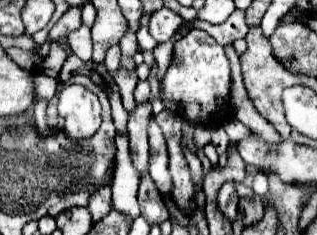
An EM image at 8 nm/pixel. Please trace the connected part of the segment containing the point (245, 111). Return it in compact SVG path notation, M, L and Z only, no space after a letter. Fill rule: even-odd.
M234 61L230 63L232 67L232 107L234 107L234 117L248 125L254 133L258 133L266 143L270 145L278 145L280 143L280 135L276 133L276 129L272 125L268 125L268 121L264 121L264 117L260 117L260 113L256 111L254 103L250 101L244 83L242 83L242 73L240 73L240 63Z

